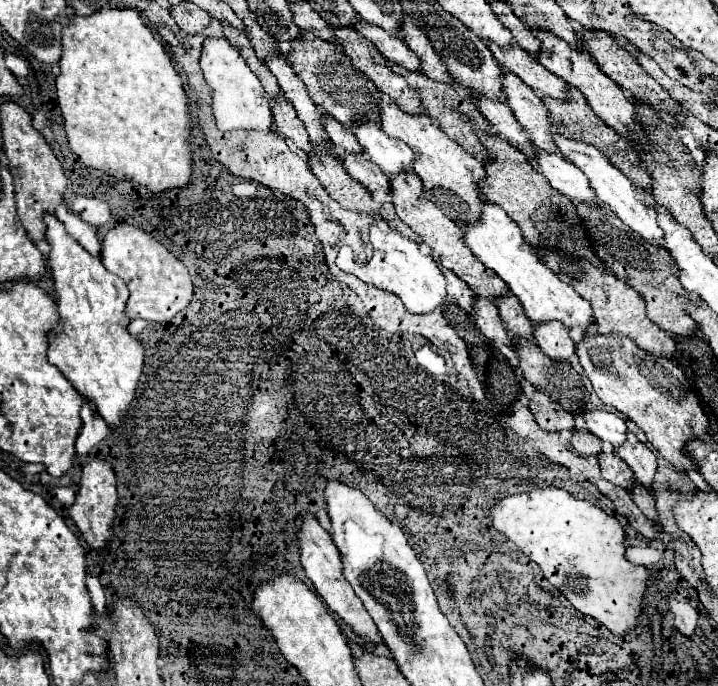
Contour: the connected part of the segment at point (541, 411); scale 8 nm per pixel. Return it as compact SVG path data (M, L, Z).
M536 391L532 397L530 397L530 409L534 413L534 419L536 423L546 429L546 431L572 431L576 425L574 425L574 415L564 411L558 403L554 403L550 399L550 395L542 393L542 391Z

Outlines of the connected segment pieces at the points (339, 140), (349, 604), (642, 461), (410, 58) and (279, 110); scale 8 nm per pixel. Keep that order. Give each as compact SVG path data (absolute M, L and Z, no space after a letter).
M326 117L324 125L326 125L326 133L328 133L330 141L336 147L340 147L342 151L350 151L350 153L364 153L362 145L358 145L358 139L354 137L354 133L348 127L344 127L342 123L338 123L332 117Z
M302 515L302 525L296 533L296 539L298 539L298 545L300 545L300 563L306 571L306 577L312 581L312 585L316 587L318 595L324 599L324 603L334 611L338 613L360 637L364 637L366 641L372 641L372 643L380 643L382 637L378 635L378 629L374 625L374 621L370 619L368 611L364 609L362 601L358 599L358 595L354 593L352 585L344 579L342 575L342 561L340 561L340 553L332 541L332 537L328 535L328 531L316 521L314 515Z
M628 433L628 435L630 437L628 437L626 445L616 449L616 453L634 471L636 481L640 485L644 485L646 489L650 489L650 483L654 483L654 473L656 473L656 467L658 467L656 465L656 455L648 445L638 441L638 437L634 433Z
M362 19L356 23L356 31L360 35L364 35L366 39L370 39L390 63L396 63L408 71L420 71L422 63L418 61L418 55L402 39L398 39L398 37L390 35L388 31L380 29L376 25L370 25Z
M282 95L274 101L274 107L272 107L272 115L274 115L274 123L276 123L276 129L282 137L288 137L296 149L302 153L302 155L310 155L312 153L312 143L308 139L308 133L306 133L306 127L304 123L298 119L294 107L290 105L290 101L286 101Z

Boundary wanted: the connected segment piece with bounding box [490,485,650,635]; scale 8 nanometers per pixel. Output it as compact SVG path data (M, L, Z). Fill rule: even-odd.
M532 487L526 493L506 495L490 507L490 519L496 531L510 537L534 563L540 565L542 573L550 583L584 615L594 617L612 633L624 635L630 627L636 625L636 619L642 611L642 597L646 591L646 579L650 577L648 569L636 567L626 561L624 555L624 529L616 517L606 515L592 501L576 499L568 491L558 487Z

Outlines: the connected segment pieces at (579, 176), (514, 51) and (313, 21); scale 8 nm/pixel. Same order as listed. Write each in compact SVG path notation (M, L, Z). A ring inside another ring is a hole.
M538 149L538 155L536 159L532 159L532 165L550 181L556 191L566 195L568 199L590 205L594 203L600 207L598 197L594 197L594 189L590 189L590 181L586 181L586 175L570 161Z
M486 43L490 47L490 51L494 53L494 57L498 59L498 63L518 75L530 89L534 89L536 93L554 97L564 101L568 95L568 83L562 81L562 77L552 75L548 69L544 69L530 53L526 53L522 47L518 45L508 45L508 47L498 47L494 43Z
M308 1L290 5L290 7L292 7L292 13L294 13L294 23L302 31L318 33L318 37L322 37L322 39L326 39L326 41L330 41L330 43L336 45L336 41L334 41L334 29L330 29L330 25L308 5Z

